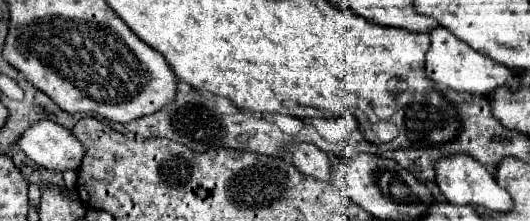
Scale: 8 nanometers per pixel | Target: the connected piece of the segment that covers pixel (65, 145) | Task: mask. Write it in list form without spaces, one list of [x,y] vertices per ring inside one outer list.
[[[51,120],[33,124],[17,142],[17,146],[33,162],[51,172],[77,170],[85,156],[85,148],[73,136],[73,132]]]

